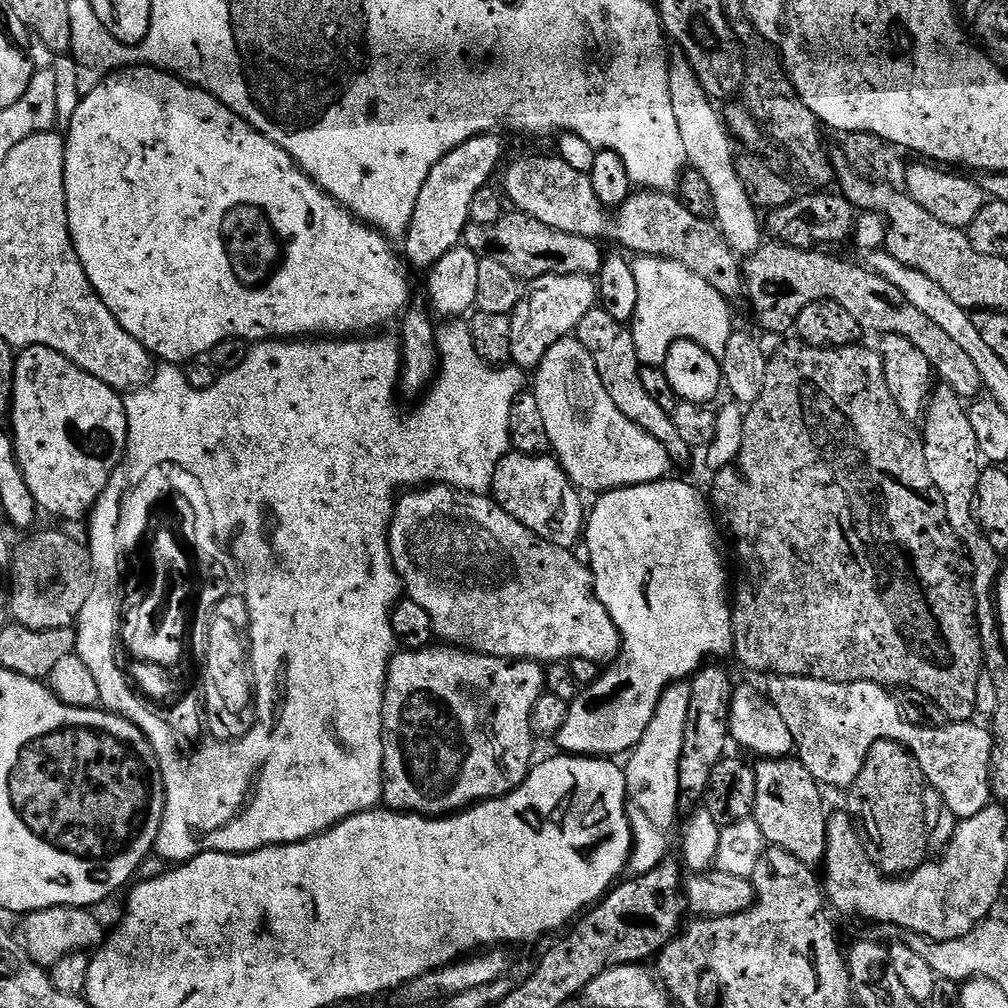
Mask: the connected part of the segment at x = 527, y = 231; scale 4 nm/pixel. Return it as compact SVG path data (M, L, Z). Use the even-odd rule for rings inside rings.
M515 210L509 211L493 224L469 223L462 244L478 257L492 256L521 282L531 282L550 274L595 277L604 265L605 258L597 241L554 230L554 226L546 226L546 222L538 222L538 218L530 218L525 212Z

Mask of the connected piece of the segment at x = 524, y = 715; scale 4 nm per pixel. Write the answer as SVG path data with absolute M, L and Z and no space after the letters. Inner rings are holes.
M429 646L416 652L400 650L388 663L388 683L384 686L384 705L382 706L382 754L384 755L384 795L383 803L394 812L415 812L417 816L439 818L464 811L473 804L486 800L495 800L514 791L528 777L533 767L532 744L534 737L530 730L530 714L534 702L545 695L543 663L534 660L503 660L497 656L484 656L481 652L469 652L455 646Z

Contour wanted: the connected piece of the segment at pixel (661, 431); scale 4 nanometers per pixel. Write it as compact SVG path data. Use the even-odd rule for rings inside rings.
M595 307L586 318L582 318L580 325L576 327L574 333L577 340L580 340L586 346L586 350L594 358L598 374L602 378L602 386L606 386L606 394L614 398L614 406L626 414L639 428L646 430L658 442L664 444L664 448L672 459L673 465L680 466L688 460L690 449L682 438L678 438L678 430L674 430L674 422L669 412L662 410L650 394L646 394L642 387L642 378L640 377L641 363L634 346L631 327L614 322L610 314L602 307Z

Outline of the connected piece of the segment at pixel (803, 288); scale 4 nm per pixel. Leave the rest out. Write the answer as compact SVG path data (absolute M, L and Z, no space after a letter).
M768 242L747 257L743 265L745 293L752 304L756 320L768 332L790 332L802 310L814 302L834 301L845 307L861 331L880 332L881 337L904 336L932 363L932 371L961 398L976 398L982 387L979 372L970 357L921 310L916 309L885 278L867 266L852 264L820 250L792 248L789 244Z

